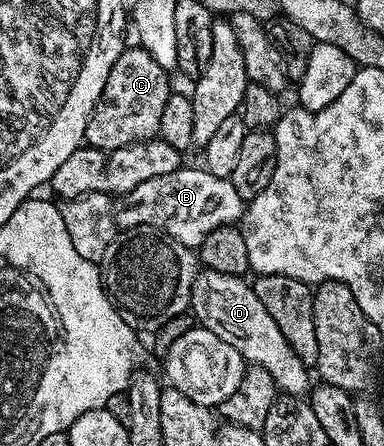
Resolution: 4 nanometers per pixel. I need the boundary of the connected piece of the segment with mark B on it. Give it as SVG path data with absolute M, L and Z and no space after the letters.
M181 166L166 176L154 176L154 180L146 180L146 184L138 184L138 188L119 195L112 207L112 215L120 230L153 226L165 230L186 246L198 248L214 229L235 225L245 209L246 204L235 191L231 179L216 177L202 166Z

